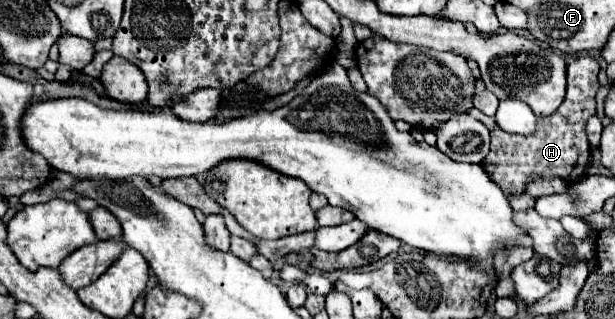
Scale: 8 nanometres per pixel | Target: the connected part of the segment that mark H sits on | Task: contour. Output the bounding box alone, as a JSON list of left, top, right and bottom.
[484,55,598,193]

